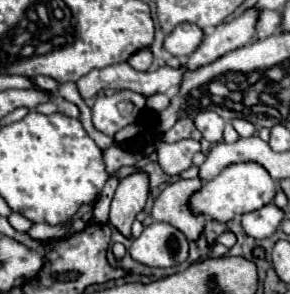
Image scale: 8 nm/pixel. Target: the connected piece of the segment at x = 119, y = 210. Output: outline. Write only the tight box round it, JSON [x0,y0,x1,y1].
[109,172,149,238]

